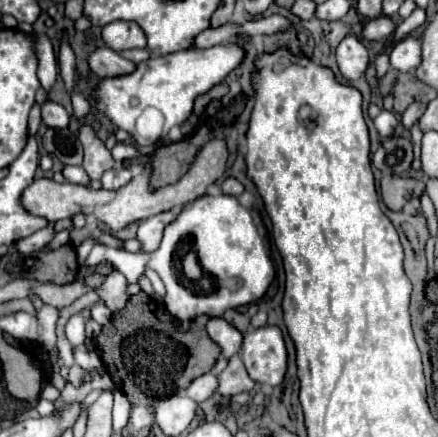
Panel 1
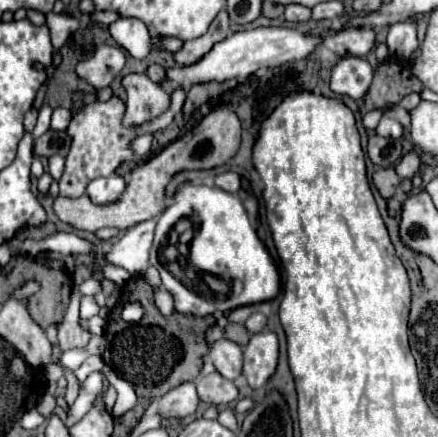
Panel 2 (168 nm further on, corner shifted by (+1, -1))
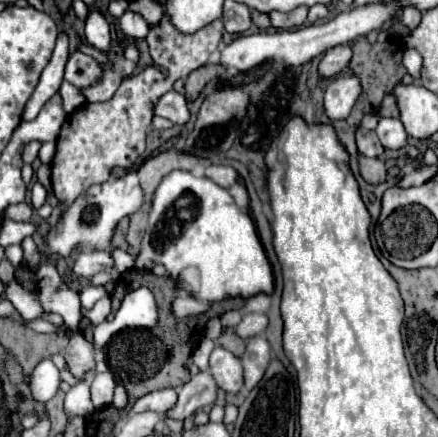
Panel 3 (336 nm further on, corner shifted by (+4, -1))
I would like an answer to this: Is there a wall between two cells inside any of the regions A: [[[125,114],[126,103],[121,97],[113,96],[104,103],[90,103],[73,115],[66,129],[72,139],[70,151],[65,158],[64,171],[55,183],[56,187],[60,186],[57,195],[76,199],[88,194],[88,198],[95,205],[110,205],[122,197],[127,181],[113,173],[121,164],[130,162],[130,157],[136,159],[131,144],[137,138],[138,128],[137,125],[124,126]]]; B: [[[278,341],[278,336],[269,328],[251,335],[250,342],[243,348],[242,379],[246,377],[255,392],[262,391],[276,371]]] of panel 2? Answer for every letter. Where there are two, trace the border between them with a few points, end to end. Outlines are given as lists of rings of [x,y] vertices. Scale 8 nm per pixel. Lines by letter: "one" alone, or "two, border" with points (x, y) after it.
A: two, border (112, 174), (94, 178), (86, 186), (85, 193)
B: one

